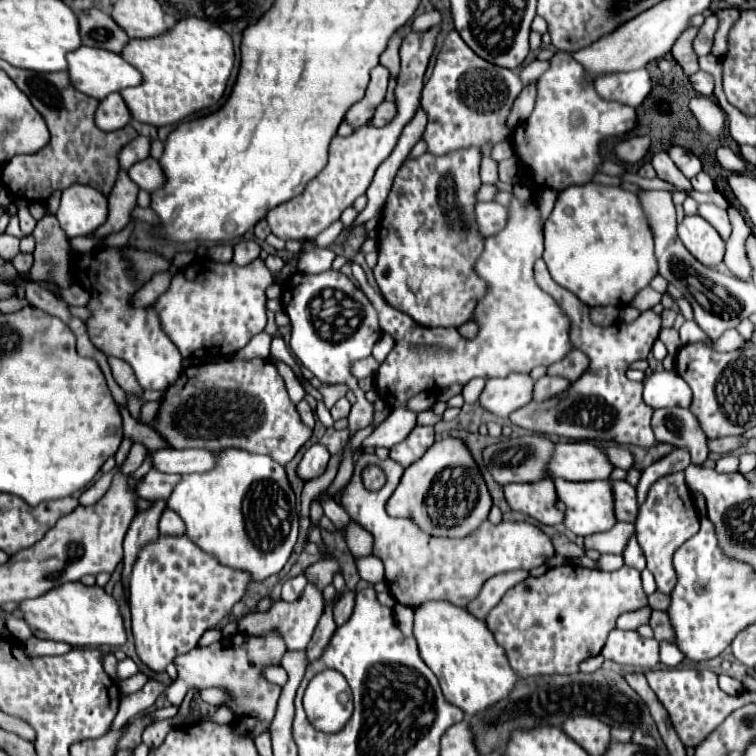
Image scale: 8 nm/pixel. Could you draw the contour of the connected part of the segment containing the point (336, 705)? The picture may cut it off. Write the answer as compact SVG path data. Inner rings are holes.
M327 669L309 682L303 707L318 731L338 733L352 717L352 691L338 671Z

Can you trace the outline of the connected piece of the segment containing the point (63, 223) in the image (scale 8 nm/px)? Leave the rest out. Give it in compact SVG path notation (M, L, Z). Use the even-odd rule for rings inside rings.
M72 185L62 191L56 219L68 239L80 235L92 235L108 215L106 197L86 185Z

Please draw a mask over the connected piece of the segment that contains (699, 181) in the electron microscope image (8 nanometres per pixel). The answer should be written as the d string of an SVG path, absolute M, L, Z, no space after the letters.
M700 173L700 175L692 177L690 181L692 181L692 187L694 187L696 191L704 191L704 193L714 191L714 181L712 181L706 173Z

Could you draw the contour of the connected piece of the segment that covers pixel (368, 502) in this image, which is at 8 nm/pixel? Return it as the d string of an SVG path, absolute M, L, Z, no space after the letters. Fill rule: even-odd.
M362 453L354 467L352 481L342 493L342 503L348 515L374 535L374 555L382 559L386 569L386 583L400 605L416 607L426 601L448 601L456 607L464 607L478 595L482 583L492 575L516 569L530 571L544 565L544 561L554 555L550 539L530 523L500 521L498 525L492 525L490 521L484 521L470 537L444 539L426 535L410 519L390 517L384 507L390 499L390 493L400 483L402 473L404 467L396 461L380 461L374 453ZM368 465L378 465L386 475L386 483L378 491L364 487L362 471Z

